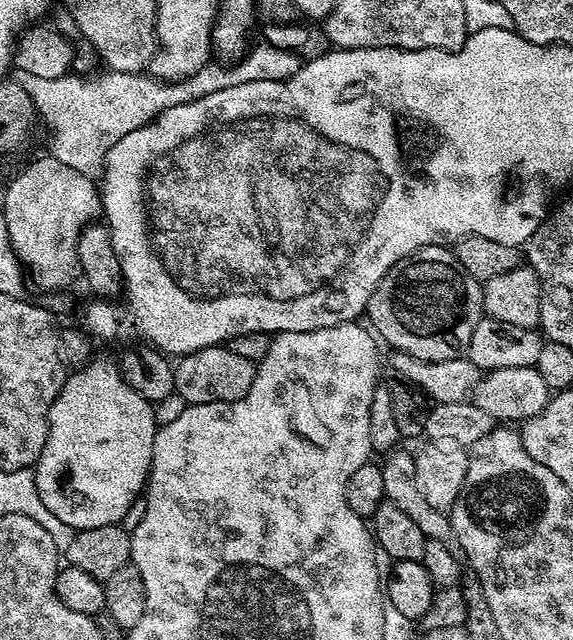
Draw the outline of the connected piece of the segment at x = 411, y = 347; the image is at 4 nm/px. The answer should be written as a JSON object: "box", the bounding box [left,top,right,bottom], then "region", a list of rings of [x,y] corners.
{"box":[366,245,485,361],"region":[[[444,245],[420,247],[394,264],[386,273],[386,277],[382,277],[378,289],[374,289],[366,312],[371,330],[383,342],[385,339],[392,346],[393,352],[401,351],[422,361],[450,361],[461,358],[467,352],[483,318],[485,318],[484,293],[481,280],[470,277],[470,273],[462,269],[455,254]]]}

